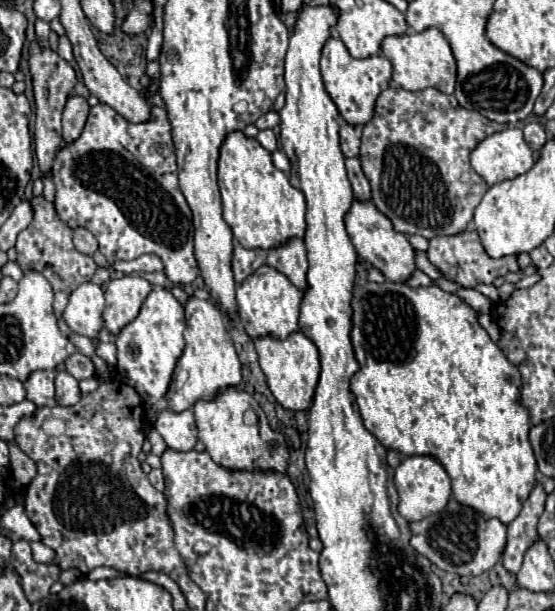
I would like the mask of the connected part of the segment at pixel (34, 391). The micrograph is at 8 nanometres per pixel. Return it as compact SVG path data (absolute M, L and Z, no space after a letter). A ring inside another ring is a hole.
M35 371L33 375L29 375L27 383L25 383L25 391L27 391L27 399L31 403L35 403L37 407L55 407L55 371Z

